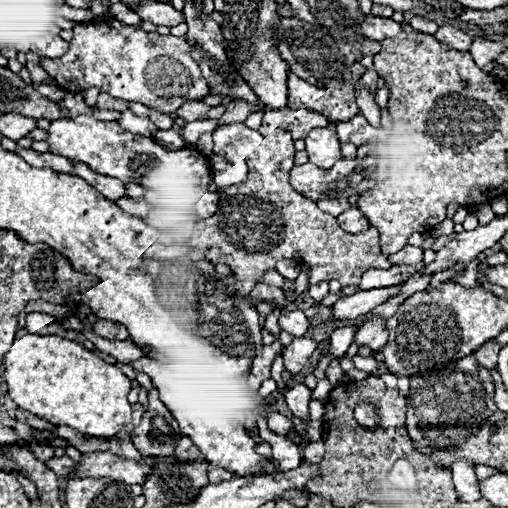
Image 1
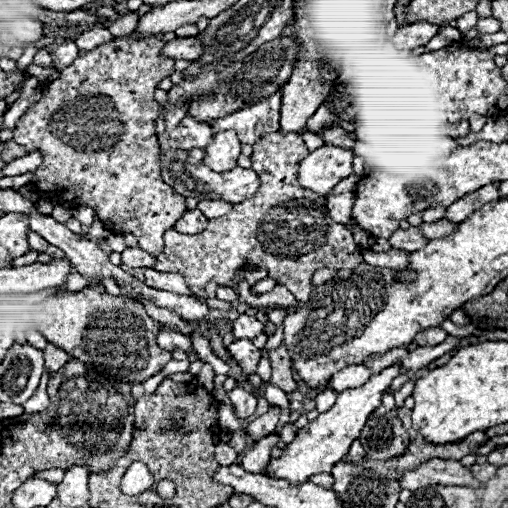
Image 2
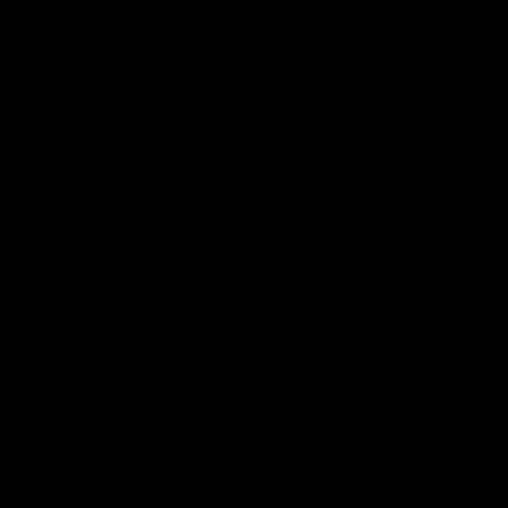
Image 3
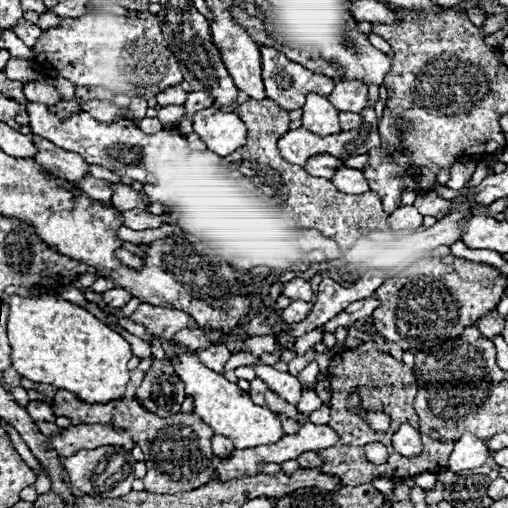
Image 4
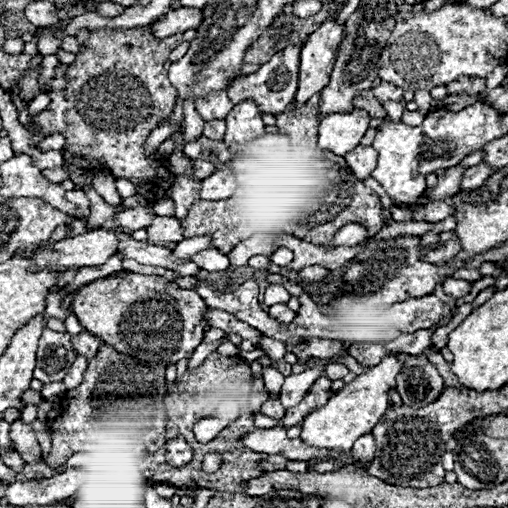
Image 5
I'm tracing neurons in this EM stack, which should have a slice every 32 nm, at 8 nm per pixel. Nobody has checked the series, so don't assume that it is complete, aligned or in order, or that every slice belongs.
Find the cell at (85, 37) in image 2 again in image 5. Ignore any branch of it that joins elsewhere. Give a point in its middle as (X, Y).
(110, 11)

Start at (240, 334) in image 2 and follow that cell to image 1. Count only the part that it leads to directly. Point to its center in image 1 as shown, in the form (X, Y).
(294, 322)

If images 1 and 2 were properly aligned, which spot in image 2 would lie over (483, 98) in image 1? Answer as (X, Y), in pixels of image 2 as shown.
(62, 99)

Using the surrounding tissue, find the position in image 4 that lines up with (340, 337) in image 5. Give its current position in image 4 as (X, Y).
(238, 337)

